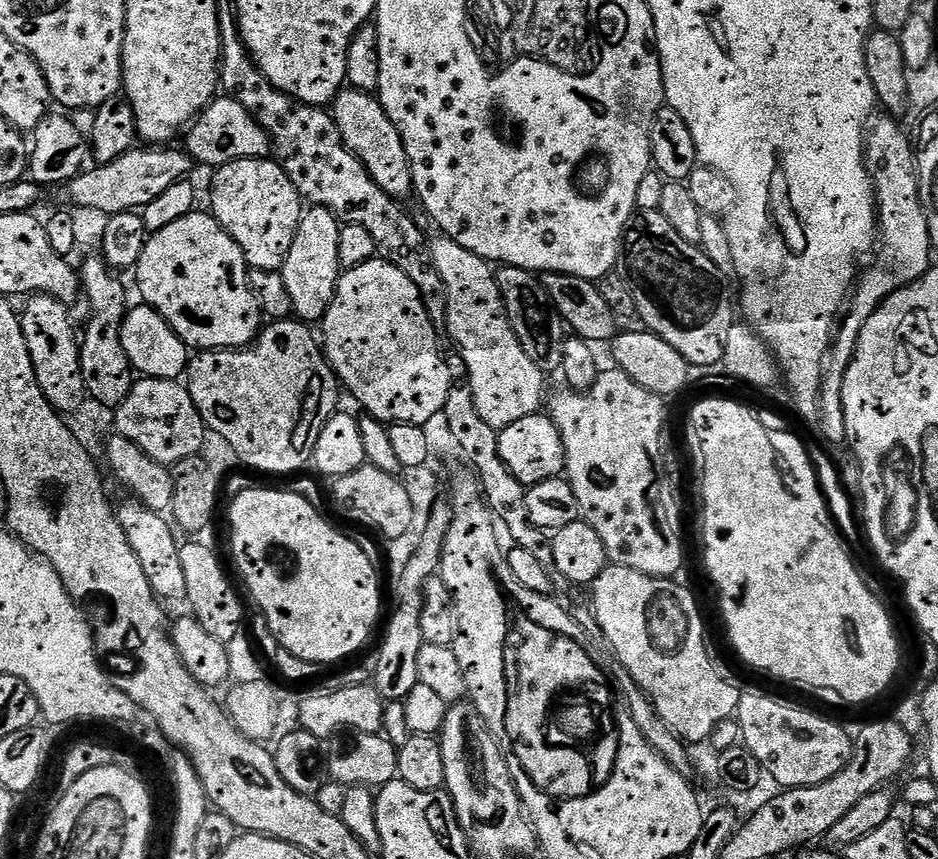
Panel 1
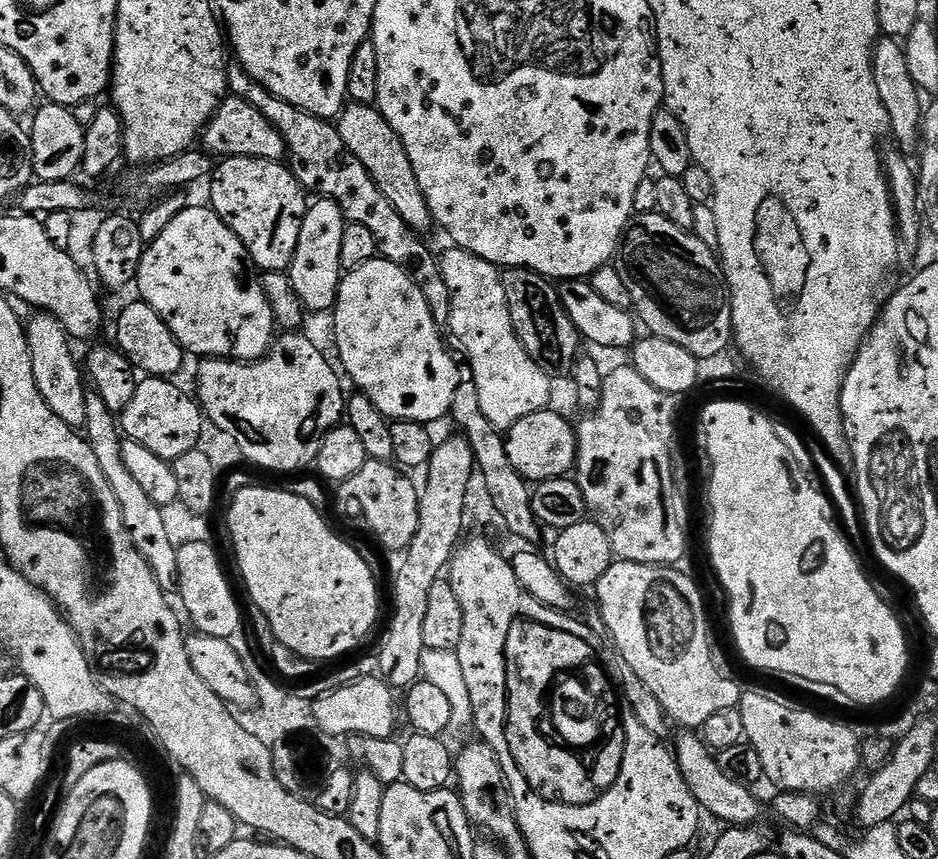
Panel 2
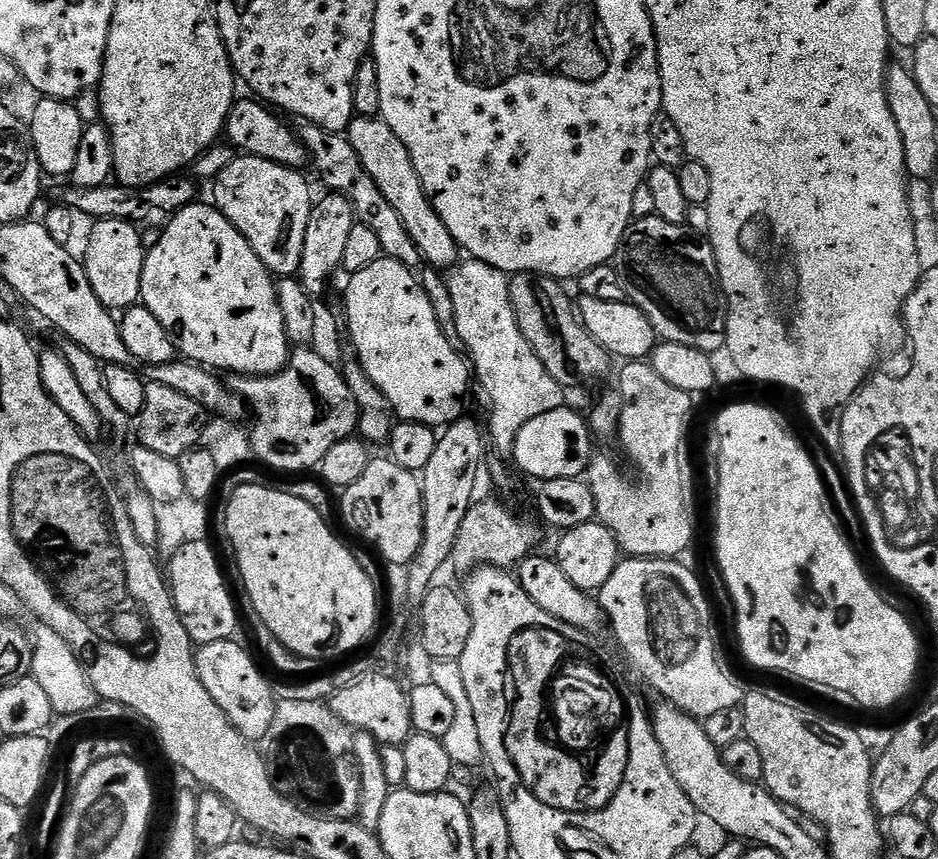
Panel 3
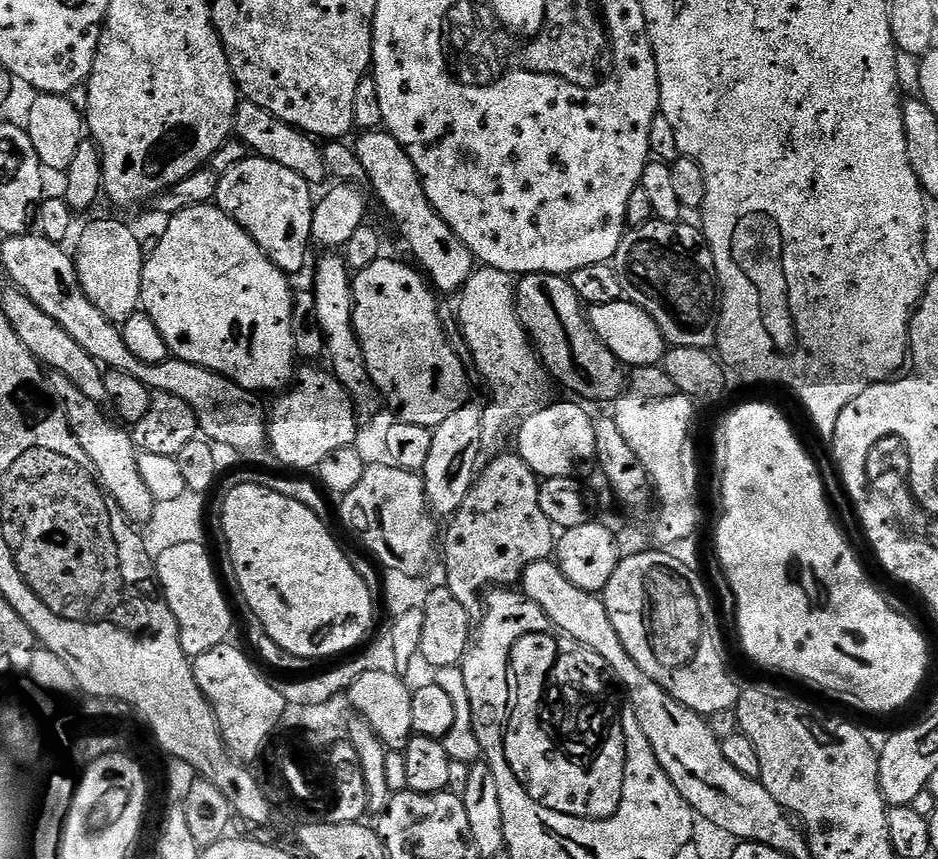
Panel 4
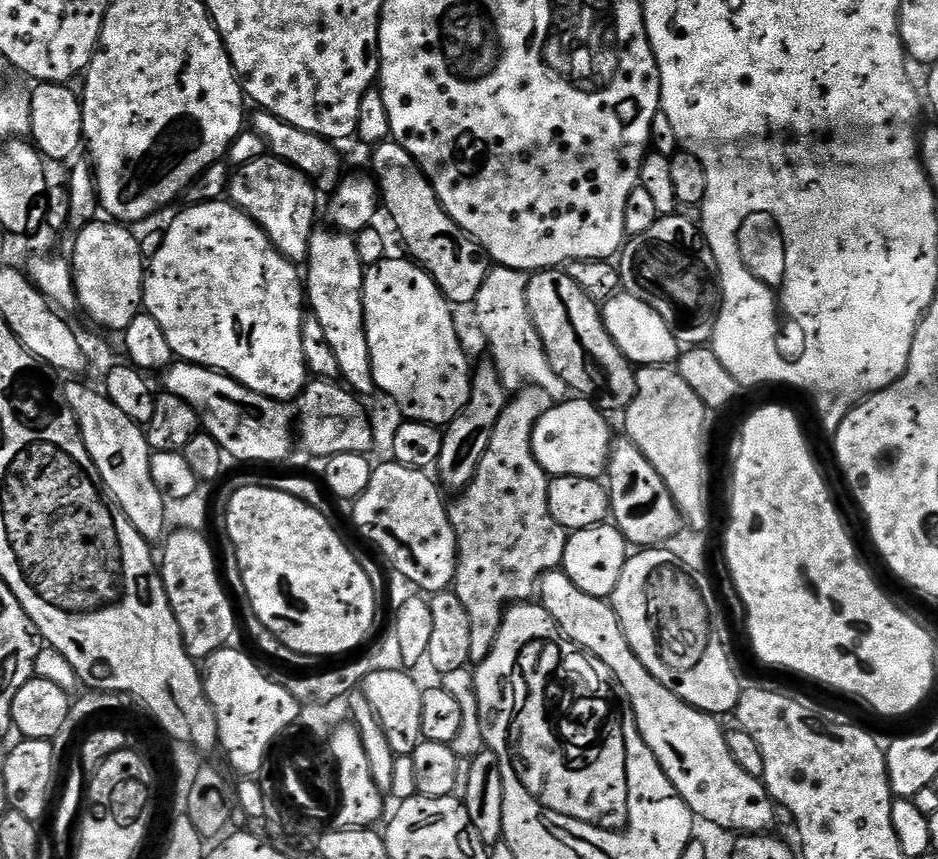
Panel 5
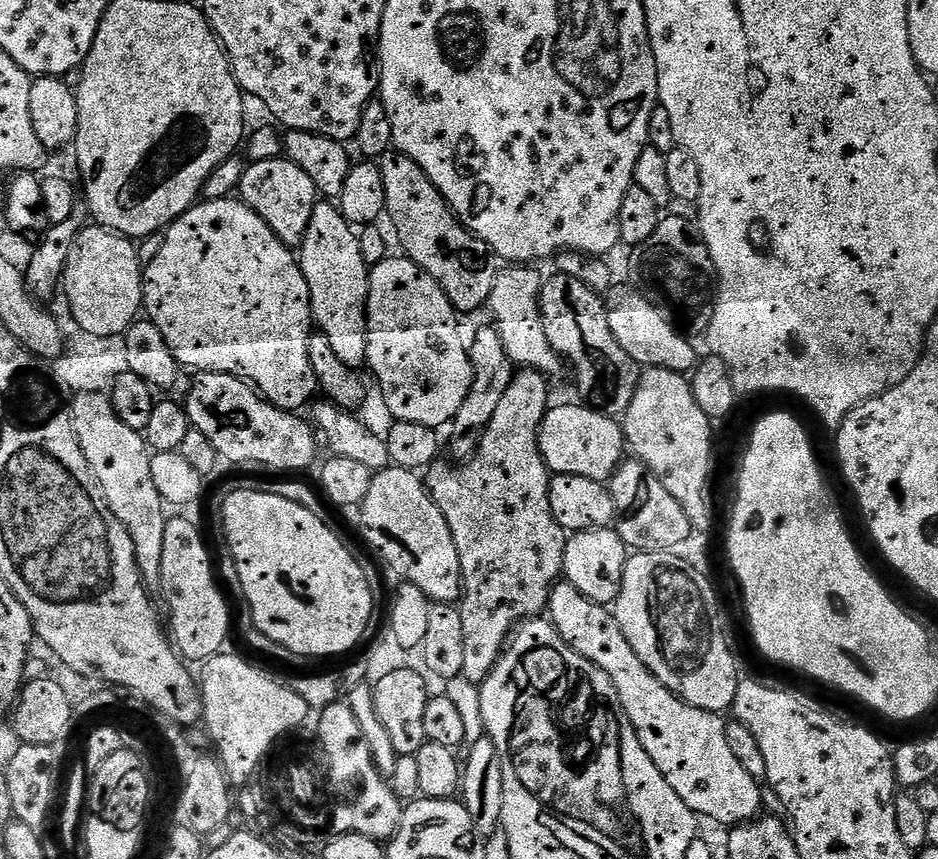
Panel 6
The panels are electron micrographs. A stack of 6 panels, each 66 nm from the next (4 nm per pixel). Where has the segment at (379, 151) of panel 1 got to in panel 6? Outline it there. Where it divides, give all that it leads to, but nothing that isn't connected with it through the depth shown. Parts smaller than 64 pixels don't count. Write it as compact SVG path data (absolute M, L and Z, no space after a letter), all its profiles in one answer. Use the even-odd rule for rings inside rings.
M395 150L389 151L388 155L379 157L380 173L382 182L386 186L386 209L387 219L392 219L392 224L396 227L396 236L400 239L400 244L404 247L403 255L412 260L446 294L446 298L452 303L452 307L457 313L476 312L483 309L488 303L488 298L492 293L492 282L494 279L493 269L488 269L488 256L490 249L487 244L482 243L474 233L468 231L460 223L455 212L448 207L444 200L444 195L435 188L428 180L428 175L403 152Z

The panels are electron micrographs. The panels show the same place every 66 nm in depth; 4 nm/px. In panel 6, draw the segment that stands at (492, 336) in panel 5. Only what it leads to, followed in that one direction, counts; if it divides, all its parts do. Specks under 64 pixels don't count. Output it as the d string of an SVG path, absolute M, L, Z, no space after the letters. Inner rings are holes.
M504 266L501 272L497 271L486 308L487 311L492 311L491 323L498 330L502 338L502 346L513 365L524 370L540 372L553 389L564 388L570 384L569 377L566 375L566 364L550 346L550 338L546 338L546 326L542 322L540 313L542 276L532 268L535 267Z

